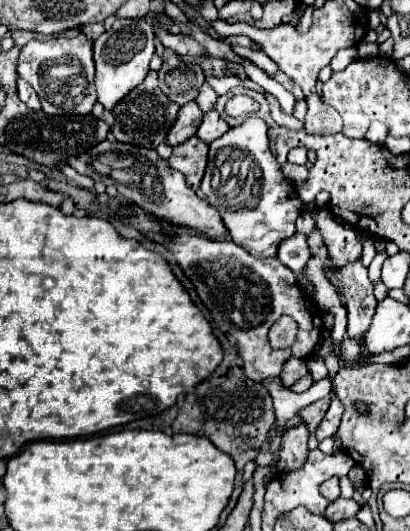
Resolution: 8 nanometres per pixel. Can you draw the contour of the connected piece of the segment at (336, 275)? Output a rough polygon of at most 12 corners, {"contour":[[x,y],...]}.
{"contour":[[362,261],[326,277],[346,299],[348,335],[362,341],[378,303]]}

